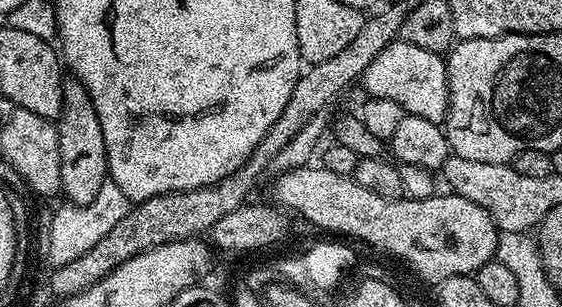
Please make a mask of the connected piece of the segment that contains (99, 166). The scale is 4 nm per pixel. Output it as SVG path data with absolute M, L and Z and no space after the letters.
M63 77L62 110L57 116L56 125L59 136L61 193L66 194L67 203L83 206L96 200L96 192L100 192L102 185L108 181L108 171L104 132L92 104L92 96L78 78Z

